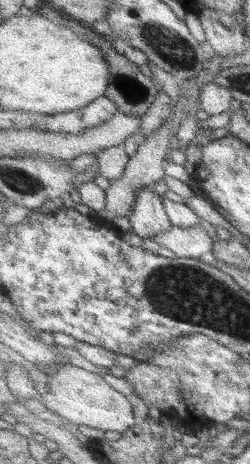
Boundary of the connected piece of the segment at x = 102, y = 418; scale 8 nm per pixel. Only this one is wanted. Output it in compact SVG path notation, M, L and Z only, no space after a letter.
M68 363L52 374L43 395L44 404L69 421L73 426L83 424L105 432L129 433L136 424L132 402L122 392L115 390L100 373L90 372Z

